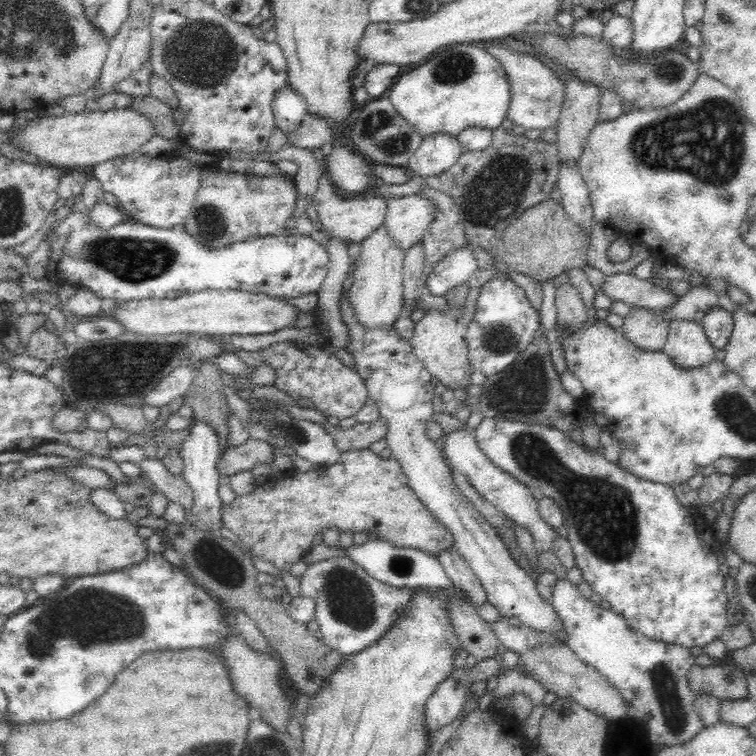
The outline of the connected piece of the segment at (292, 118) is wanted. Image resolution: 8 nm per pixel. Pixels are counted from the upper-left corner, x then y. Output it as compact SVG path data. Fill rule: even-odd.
M286 83L275 92L272 110L275 124L286 134L301 125L300 121L307 115L307 104L304 97Z

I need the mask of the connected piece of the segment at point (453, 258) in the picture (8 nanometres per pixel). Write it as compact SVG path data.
M466 246L451 251L434 266L431 274L427 275L425 292L436 296L445 295L450 289L462 286L469 281L477 270L477 260L473 248Z

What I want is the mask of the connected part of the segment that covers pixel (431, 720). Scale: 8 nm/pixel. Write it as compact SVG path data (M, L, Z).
M452 678L436 686L434 694L428 697L426 712L424 712L424 725L428 734L442 729L453 721L460 721L460 714L468 693L467 683Z

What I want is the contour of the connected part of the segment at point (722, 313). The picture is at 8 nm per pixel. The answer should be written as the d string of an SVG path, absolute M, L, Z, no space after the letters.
M716 305L703 314L700 323L713 348L725 349L734 330L732 313Z

